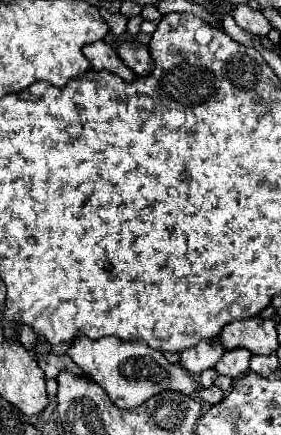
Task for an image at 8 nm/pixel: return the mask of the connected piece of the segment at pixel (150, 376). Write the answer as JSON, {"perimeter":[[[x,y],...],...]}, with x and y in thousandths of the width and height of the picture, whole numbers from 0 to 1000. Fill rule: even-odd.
{"perimeter":[[[288,772],[260,786],[260,795],[246,800],[238,814],[260,832],[274,832],[274,841],[295,855],[317,855],[331,878],[345,878],[359,892],[374,892],[381,910],[402,920],[402,929],[416,929],[416,938],[502,933],[537,910],[594,901],[594,897],[708,915],[751,933],[794,920],[786,892],[772,892],[765,883],[744,892],[722,892],[708,878],[694,878],[687,860],[673,860],[637,837],[594,832],[580,809],[544,805],[509,786],[438,786],[402,772],[381,772],[359,782],[317,782],[317,777]]]}

